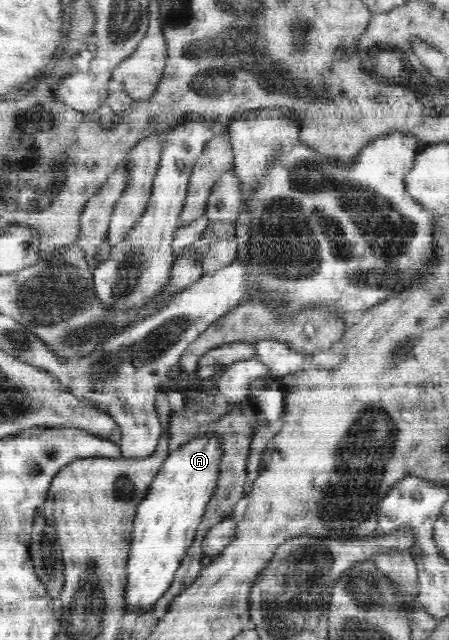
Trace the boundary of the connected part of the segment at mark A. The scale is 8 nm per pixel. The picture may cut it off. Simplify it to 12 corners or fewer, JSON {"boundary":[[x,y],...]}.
{"boundary":[[220,438],[164,460],[133,522],[126,611],[170,587],[215,493]]}

